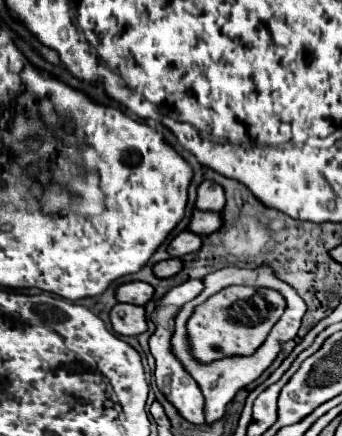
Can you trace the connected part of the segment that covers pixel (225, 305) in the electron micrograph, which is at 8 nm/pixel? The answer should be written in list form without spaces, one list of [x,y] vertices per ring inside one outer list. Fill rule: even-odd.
[[[232,285],[208,297],[194,309],[188,319],[190,355],[200,363],[212,363],[224,357],[252,355],[268,337],[274,323],[284,313],[284,297],[272,289],[256,289],[246,285]]]

